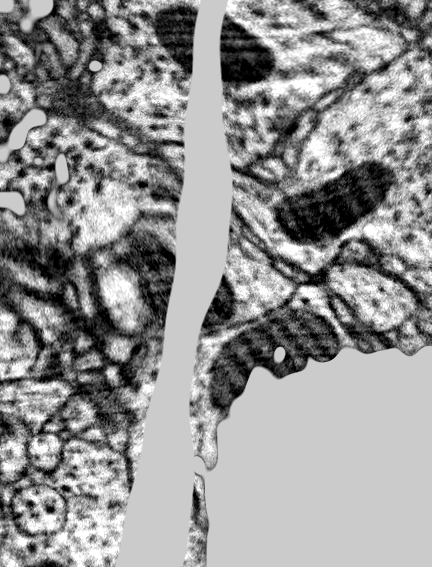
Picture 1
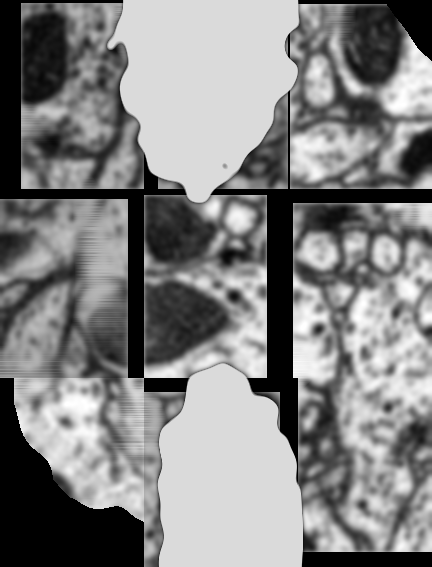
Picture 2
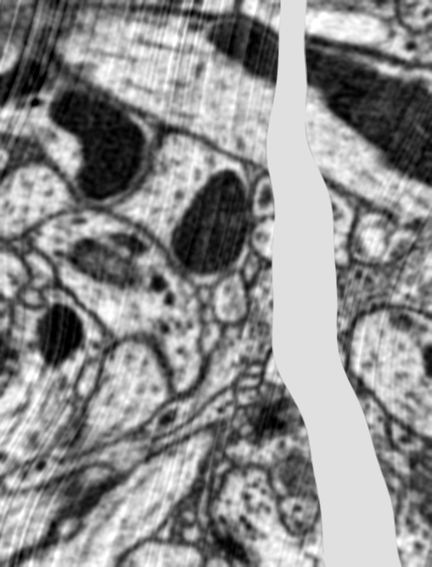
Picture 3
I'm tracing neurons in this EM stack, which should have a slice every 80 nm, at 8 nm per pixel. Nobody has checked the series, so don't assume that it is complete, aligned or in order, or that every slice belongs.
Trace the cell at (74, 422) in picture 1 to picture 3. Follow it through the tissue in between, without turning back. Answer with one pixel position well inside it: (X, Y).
(231, 300)

